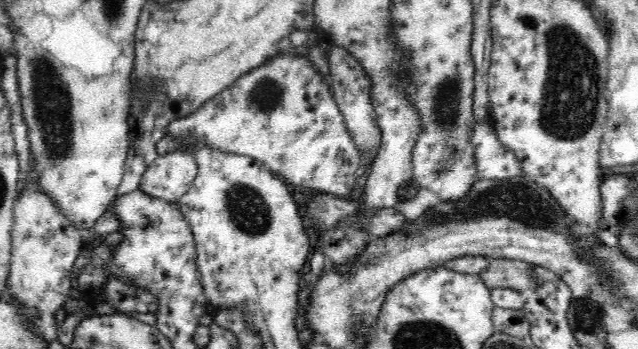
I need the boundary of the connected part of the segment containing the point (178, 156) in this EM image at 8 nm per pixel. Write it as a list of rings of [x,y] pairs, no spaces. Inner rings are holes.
[[[175,151],[158,156],[148,166],[139,190],[152,198],[178,202],[191,188],[198,165],[191,152]]]

